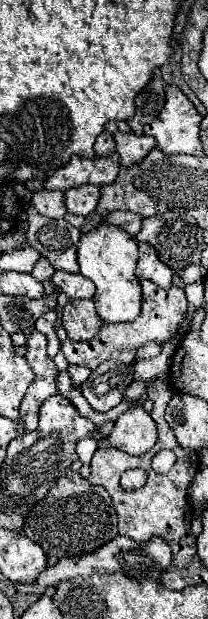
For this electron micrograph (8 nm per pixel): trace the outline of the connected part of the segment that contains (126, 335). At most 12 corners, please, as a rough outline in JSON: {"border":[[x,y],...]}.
{"border":[[142,279],[142,313],[102,325],[86,343],[62,341],[72,365],[132,363],[144,343],[166,343],[188,301],[180,287]]}

